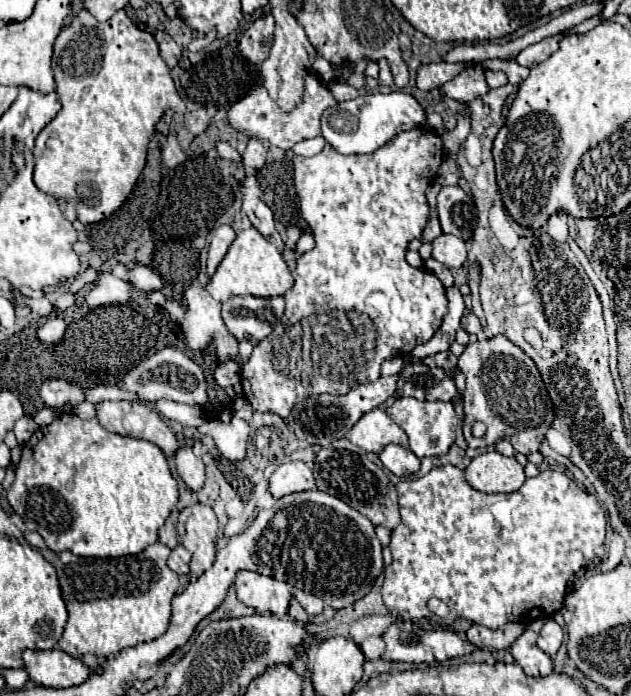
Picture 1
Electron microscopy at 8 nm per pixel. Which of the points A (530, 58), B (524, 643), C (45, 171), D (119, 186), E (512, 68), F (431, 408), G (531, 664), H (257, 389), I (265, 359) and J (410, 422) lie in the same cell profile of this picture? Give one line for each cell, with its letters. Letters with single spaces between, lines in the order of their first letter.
A
B G
C D
E
F J
H I

